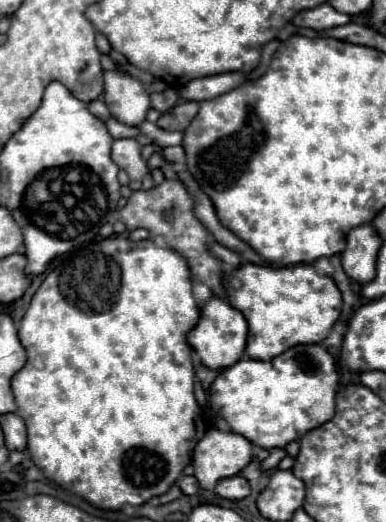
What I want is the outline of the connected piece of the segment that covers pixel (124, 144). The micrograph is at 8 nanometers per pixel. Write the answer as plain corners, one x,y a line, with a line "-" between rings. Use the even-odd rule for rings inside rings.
116,139
112,145
112,161
130,177
130,189
142,189
142,179
148,173
146,161
140,157
142,145
136,139

